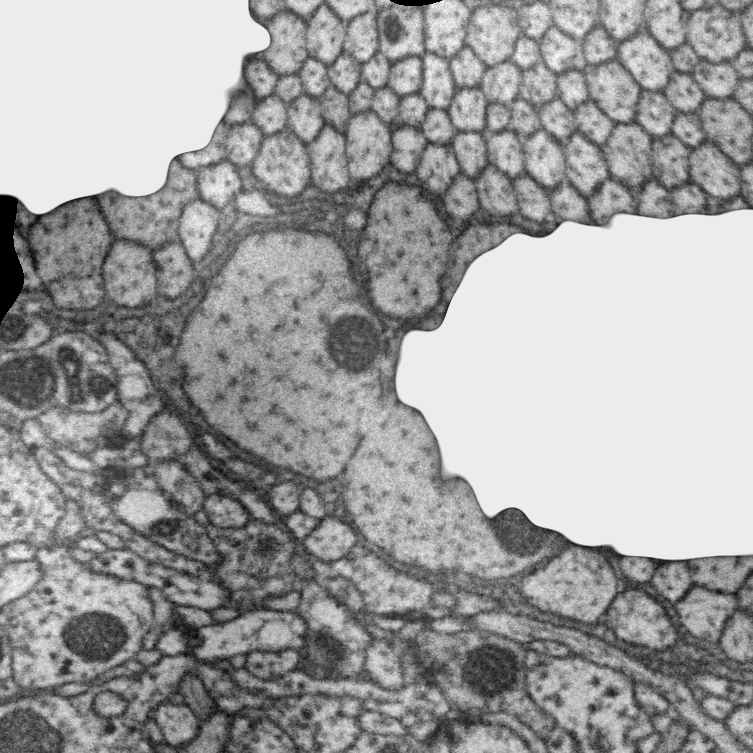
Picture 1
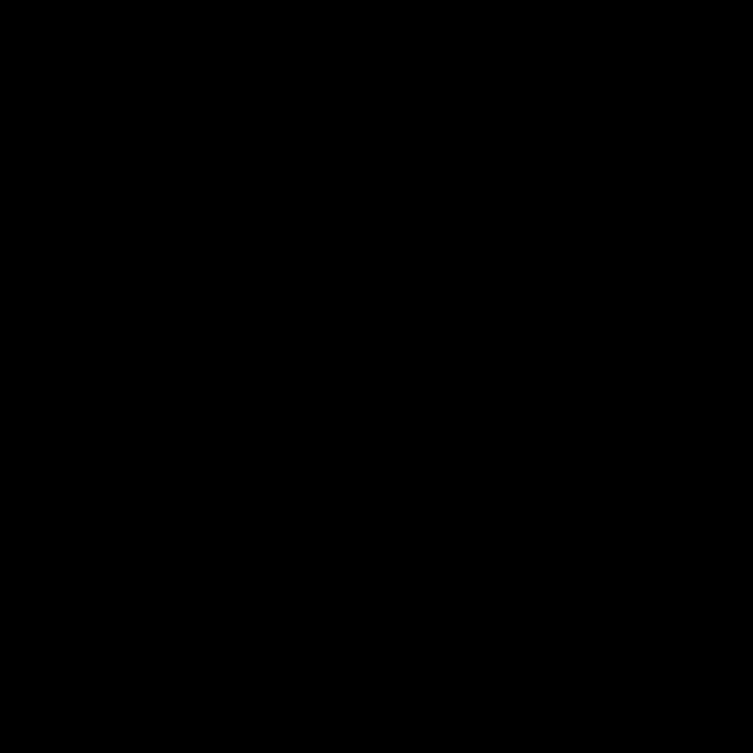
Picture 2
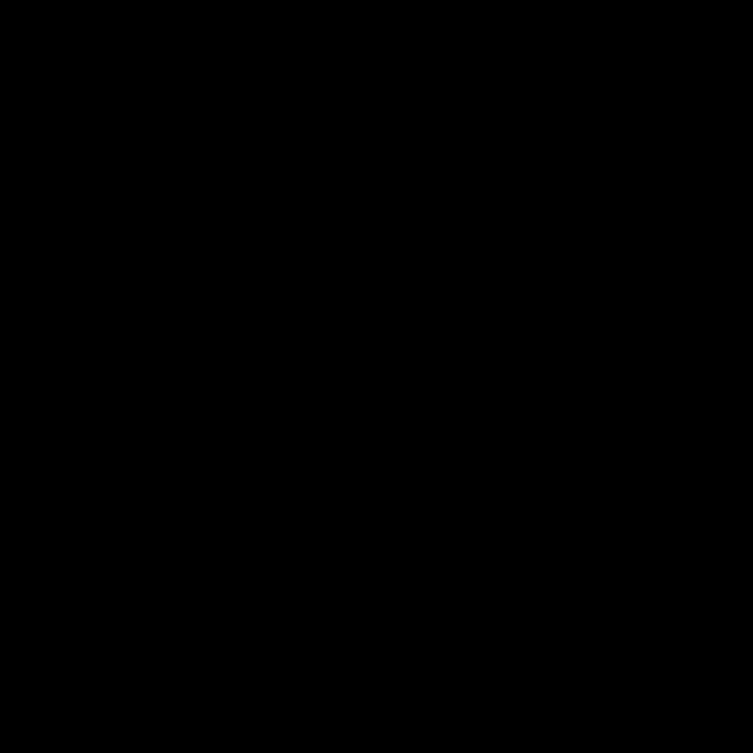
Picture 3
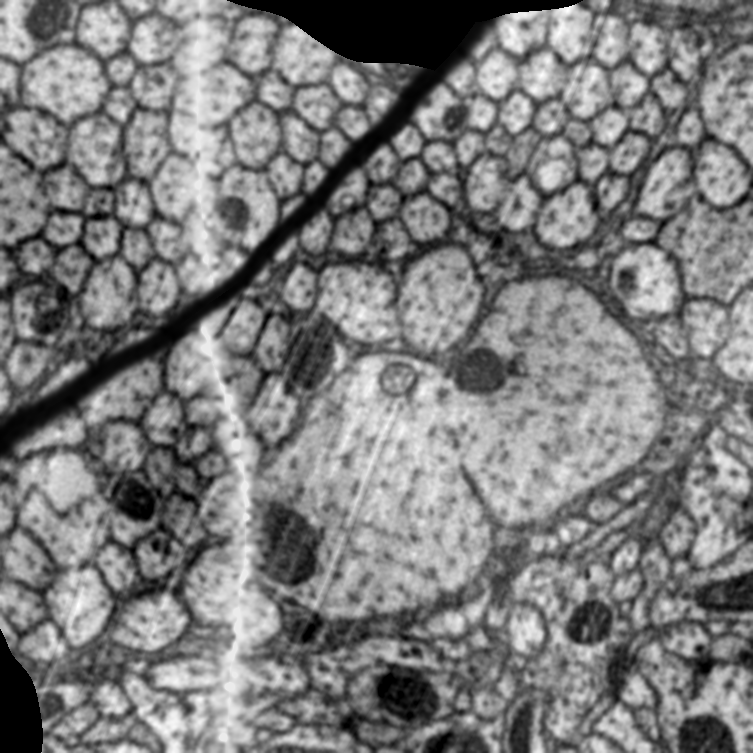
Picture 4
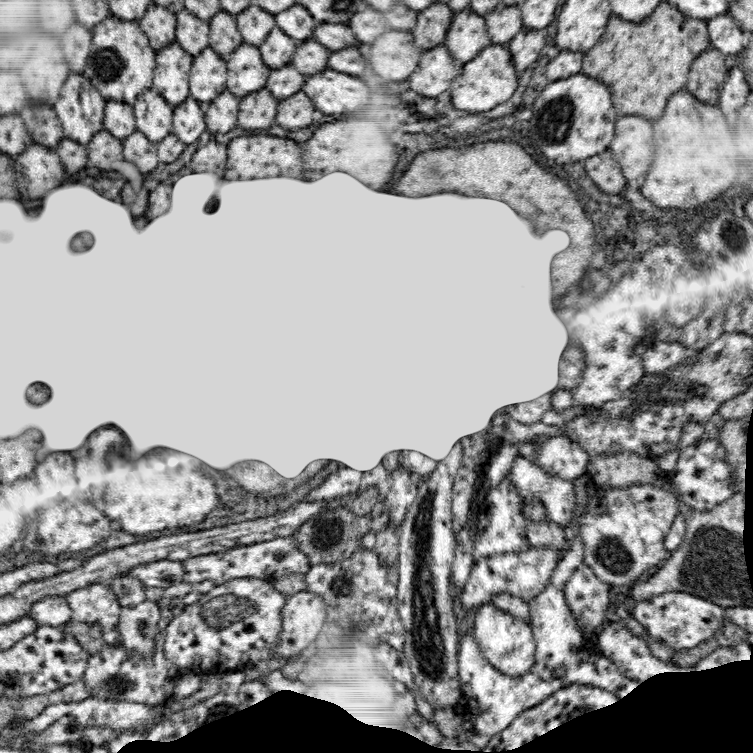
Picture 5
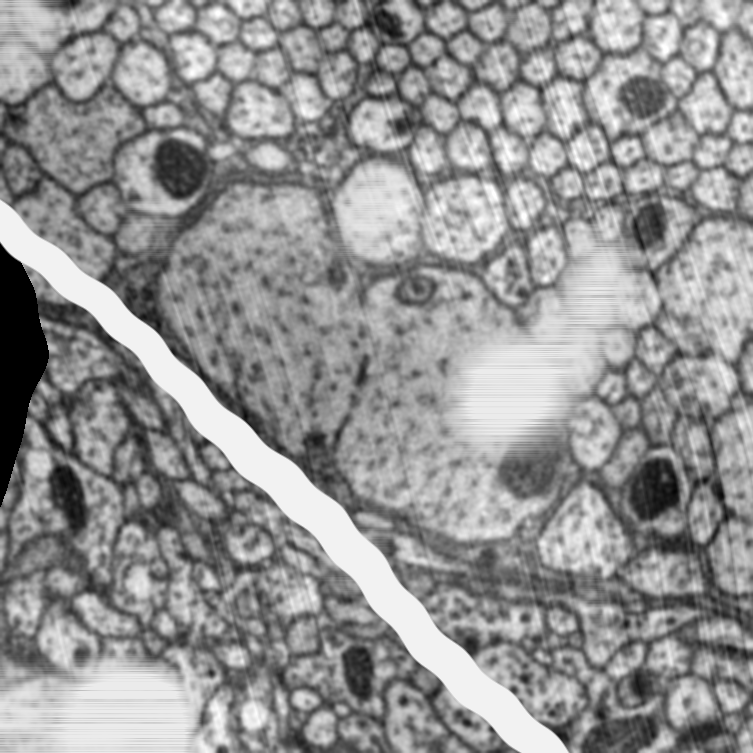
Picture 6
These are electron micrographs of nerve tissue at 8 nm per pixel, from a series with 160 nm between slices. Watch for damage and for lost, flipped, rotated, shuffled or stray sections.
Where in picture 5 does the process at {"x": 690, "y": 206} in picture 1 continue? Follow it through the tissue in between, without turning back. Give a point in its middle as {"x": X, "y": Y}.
{"x": 79, "y": 111}

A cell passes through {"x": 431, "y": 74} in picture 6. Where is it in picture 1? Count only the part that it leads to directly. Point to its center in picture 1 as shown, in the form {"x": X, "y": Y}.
{"x": 468, "y": 109}

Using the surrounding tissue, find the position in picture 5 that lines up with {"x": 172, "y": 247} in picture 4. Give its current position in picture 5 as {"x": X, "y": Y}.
{"x": 48, "y": 121}

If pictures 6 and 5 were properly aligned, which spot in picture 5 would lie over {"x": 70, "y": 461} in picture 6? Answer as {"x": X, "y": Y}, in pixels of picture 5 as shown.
{"x": 626, "y": 402}

